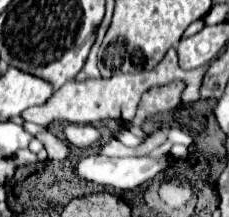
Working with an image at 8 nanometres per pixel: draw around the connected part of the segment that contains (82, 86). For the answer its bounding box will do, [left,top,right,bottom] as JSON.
[21,48,207,126]

